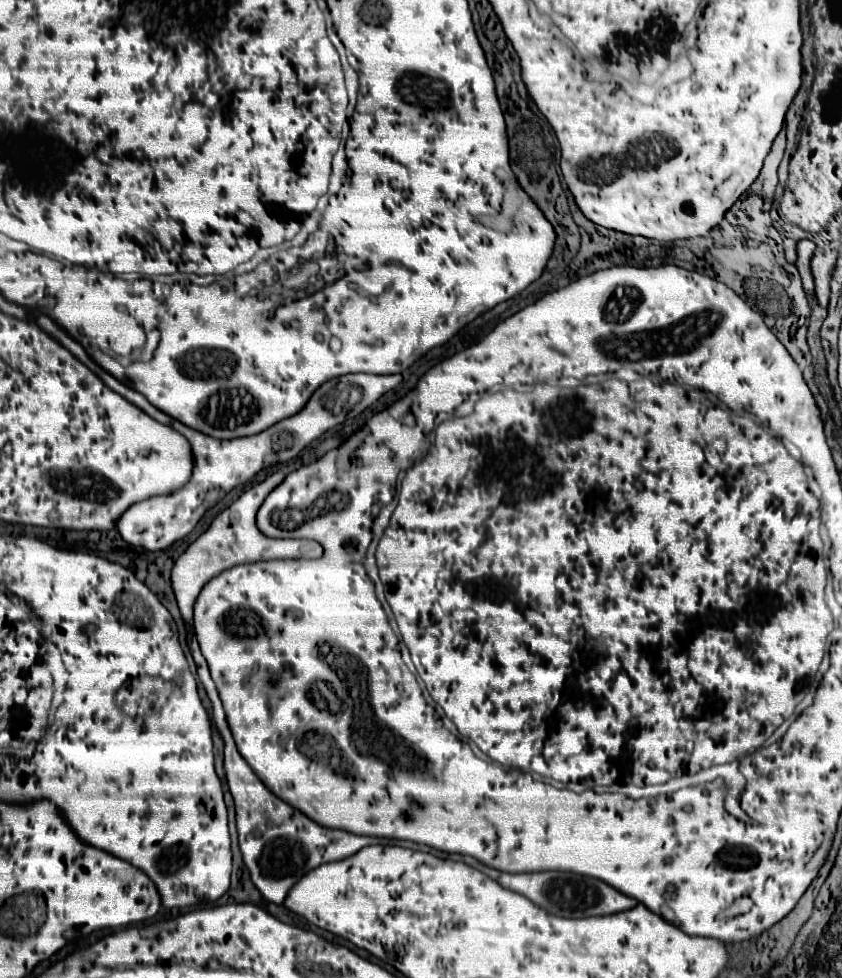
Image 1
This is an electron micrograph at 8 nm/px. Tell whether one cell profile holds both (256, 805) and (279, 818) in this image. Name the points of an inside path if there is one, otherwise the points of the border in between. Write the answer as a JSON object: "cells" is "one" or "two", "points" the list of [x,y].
{"cells":"one","points":[[269,807]]}

